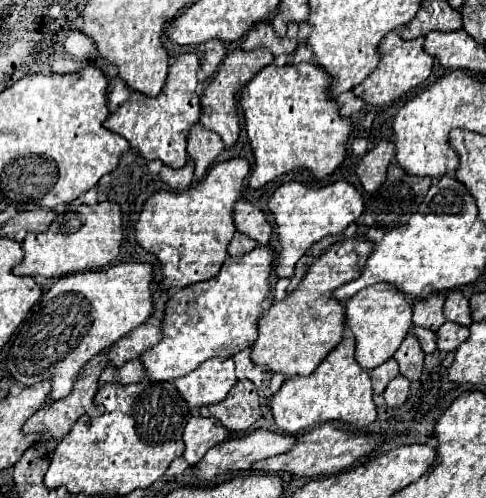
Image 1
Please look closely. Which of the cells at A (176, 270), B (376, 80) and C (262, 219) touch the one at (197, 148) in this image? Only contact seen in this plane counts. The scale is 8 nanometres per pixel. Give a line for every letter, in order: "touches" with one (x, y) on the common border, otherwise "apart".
A: touches (205, 173)
B: apart
C: apart

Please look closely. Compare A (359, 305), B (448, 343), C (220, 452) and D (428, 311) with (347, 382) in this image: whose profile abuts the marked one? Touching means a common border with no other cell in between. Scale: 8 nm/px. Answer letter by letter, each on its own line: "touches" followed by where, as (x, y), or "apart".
A: touches (354, 353)
B: apart
C: touches (289, 433)
D: apart

